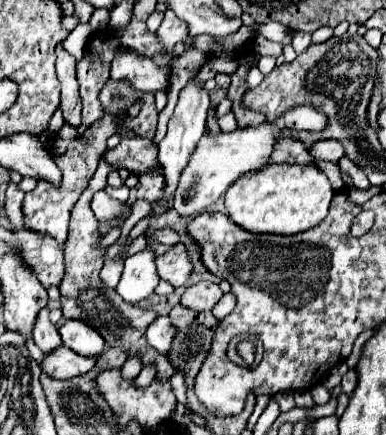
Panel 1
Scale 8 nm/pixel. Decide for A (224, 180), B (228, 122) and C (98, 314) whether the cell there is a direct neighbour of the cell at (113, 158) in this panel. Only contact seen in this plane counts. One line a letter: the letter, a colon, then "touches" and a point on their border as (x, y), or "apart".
A: apart
B: apart
C: touches (107, 162)

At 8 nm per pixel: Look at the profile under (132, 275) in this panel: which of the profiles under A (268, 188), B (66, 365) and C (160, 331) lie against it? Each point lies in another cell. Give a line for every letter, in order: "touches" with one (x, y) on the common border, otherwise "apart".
A: apart
B: apart
C: apart

